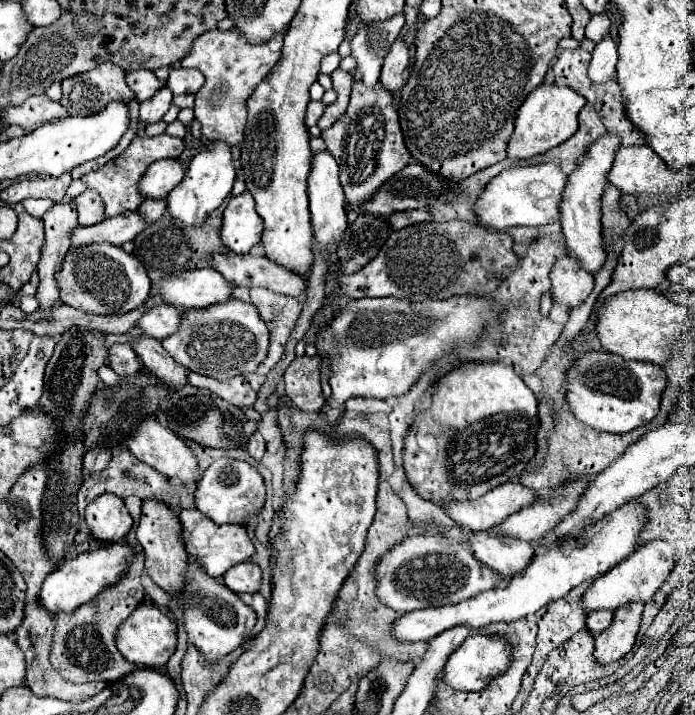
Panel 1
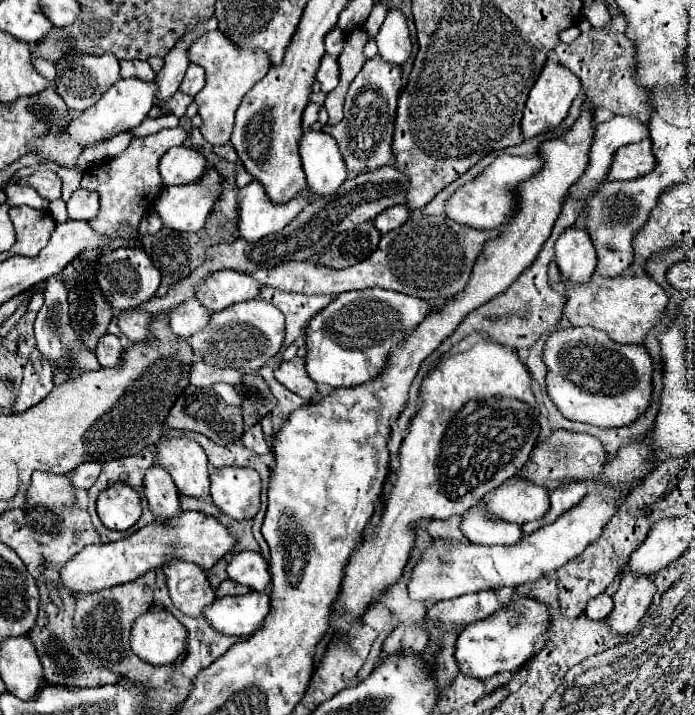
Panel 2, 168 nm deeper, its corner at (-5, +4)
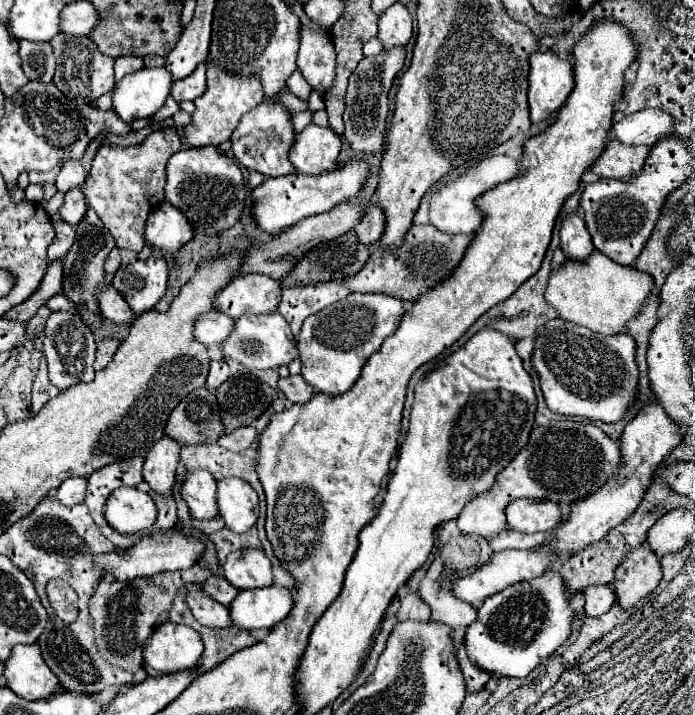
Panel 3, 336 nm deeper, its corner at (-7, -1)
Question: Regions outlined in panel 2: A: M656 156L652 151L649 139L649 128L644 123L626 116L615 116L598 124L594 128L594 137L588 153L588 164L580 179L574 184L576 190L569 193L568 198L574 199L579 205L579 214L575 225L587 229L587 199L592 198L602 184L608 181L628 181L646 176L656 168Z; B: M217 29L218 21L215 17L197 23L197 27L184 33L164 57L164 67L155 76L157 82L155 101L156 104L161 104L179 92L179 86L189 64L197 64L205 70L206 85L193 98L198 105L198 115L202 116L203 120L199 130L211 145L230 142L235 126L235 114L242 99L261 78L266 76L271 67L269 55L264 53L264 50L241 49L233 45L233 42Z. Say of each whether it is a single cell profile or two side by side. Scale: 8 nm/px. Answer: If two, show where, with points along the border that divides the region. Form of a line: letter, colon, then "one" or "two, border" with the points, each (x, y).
A: two, border (648, 137), (623, 145), (615, 152), (606, 176), (607, 179)
B: two, border (216, 30), (212, 29), (202, 33), (189, 46), (188, 59), (190, 63)

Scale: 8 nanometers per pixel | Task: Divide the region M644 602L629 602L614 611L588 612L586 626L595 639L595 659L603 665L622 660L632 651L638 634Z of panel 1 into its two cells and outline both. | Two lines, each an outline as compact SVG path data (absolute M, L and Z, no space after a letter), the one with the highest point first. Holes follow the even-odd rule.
M629 602L613 611L610 626L594 637L594 655L599 663L608 665L618 662L632 651L635 636L640 629L643 608L644 602Z
M595 610L588 612L586 626L589 628L592 636L596 636L600 631L606 630L610 626L613 619L613 611L611 610Z

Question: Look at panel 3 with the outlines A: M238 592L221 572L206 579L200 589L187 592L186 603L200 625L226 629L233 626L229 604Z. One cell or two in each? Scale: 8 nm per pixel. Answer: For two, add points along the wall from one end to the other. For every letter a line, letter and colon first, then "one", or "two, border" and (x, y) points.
A: two, border (201, 587), (206, 594), (228, 606)

